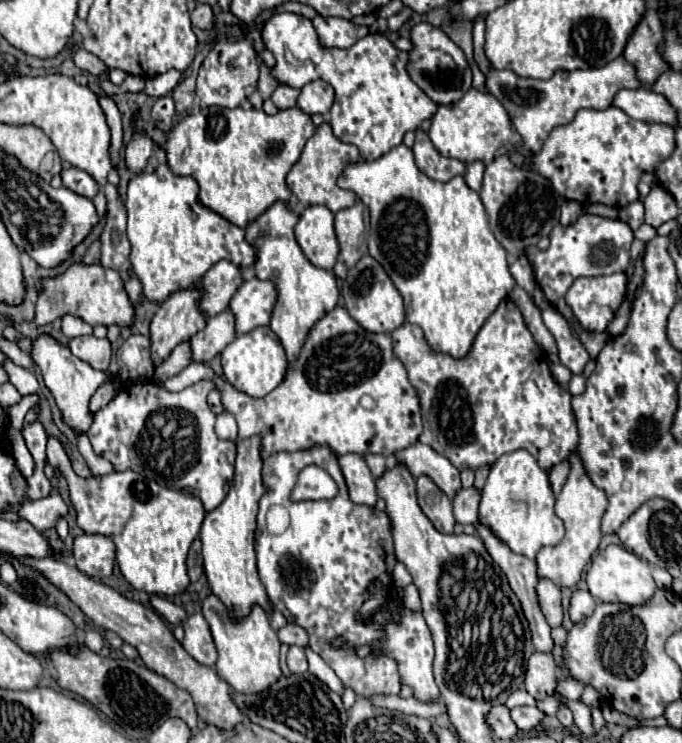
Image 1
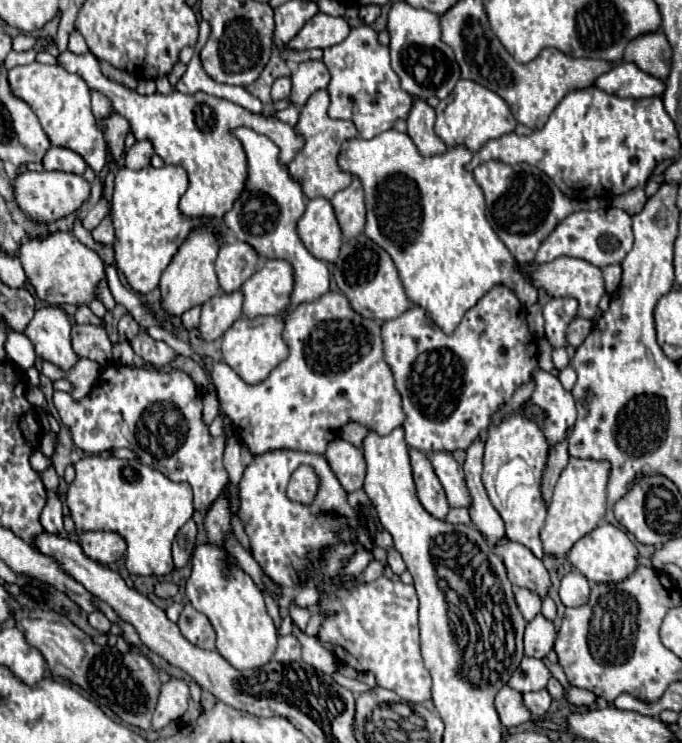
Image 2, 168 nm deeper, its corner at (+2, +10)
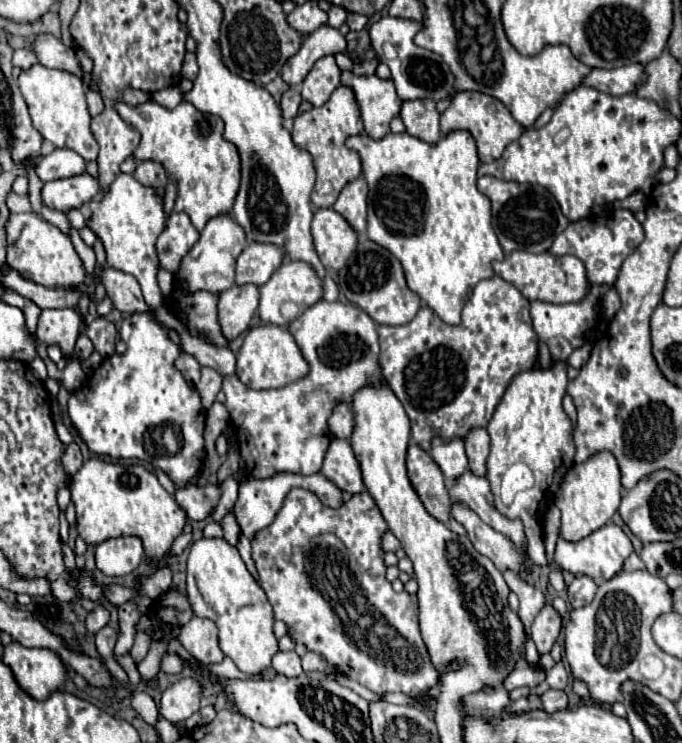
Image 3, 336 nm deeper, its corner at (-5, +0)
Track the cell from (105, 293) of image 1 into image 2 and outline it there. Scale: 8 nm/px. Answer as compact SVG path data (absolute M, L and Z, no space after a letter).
M52 232L46 236L34 236L20 244L16 256L28 276L28 282L36 288L36 294L46 304L90 304L96 284L104 278L104 260L90 248L86 248L72 232Z

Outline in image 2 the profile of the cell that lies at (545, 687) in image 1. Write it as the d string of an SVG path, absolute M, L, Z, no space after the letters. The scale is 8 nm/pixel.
M538 614L534 620L528 622L524 634L524 648L528 656L544 658L552 650L554 640L556 640L556 628L548 618Z

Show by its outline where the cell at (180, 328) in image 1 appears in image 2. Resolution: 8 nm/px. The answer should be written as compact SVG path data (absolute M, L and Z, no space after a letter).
M196 226L188 238L180 244L176 256L172 256L168 268L162 274L160 290L162 290L162 306L172 316L182 316L188 308L196 304L204 304L208 298L220 292L218 276L214 270L214 260L218 256L220 242L212 230L212 226Z

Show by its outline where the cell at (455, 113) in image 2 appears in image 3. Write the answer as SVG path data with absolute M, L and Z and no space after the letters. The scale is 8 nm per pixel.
M457 92L449 108L441 114L441 134L447 136L455 130L467 130L475 138L481 162L497 160L503 150L523 134L521 124L511 116L511 112L497 98L481 92Z

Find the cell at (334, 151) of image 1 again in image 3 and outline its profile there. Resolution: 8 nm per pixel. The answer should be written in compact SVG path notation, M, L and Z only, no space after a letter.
M339 86L331 98L309 112L303 112L295 118L295 128L291 132L293 142L297 148L309 152L313 156L313 166L317 172L317 184L311 194L311 202L317 208L331 208L335 200L339 198L341 190L361 176L361 158L353 150L345 146L345 140L349 136L359 136L363 132L363 124L359 118L359 108L355 106L355 98L351 90L345 86Z

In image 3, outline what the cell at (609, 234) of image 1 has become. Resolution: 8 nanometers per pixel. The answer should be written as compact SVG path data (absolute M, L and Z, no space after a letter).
M615 210L607 218L591 216L591 218L571 222L571 226L567 226L567 230L563 230L563 234L559 234L559 238L555 238L549 252L553 256L565 256L565 254L577 256L585 264L587 278L593 284L611 286L611 284L615 284L615 278L623 266L623 260L641 242L643 242L643 228L637 222L637 218L633 216L633 212L631 210Z

